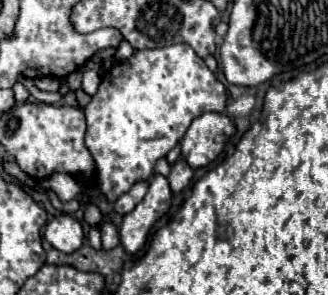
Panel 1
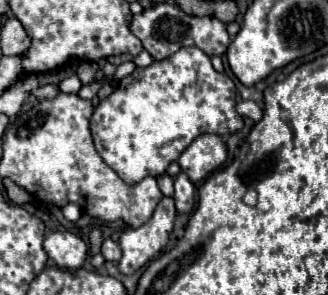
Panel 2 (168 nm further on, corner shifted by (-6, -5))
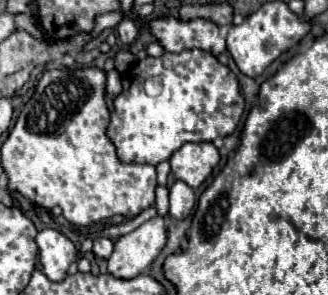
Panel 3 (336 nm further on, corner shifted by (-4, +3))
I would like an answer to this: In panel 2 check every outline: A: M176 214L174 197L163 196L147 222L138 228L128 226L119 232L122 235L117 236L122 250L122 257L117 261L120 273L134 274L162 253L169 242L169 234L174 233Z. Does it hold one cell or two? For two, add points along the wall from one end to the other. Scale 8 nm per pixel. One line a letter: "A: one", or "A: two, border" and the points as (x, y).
A: one

